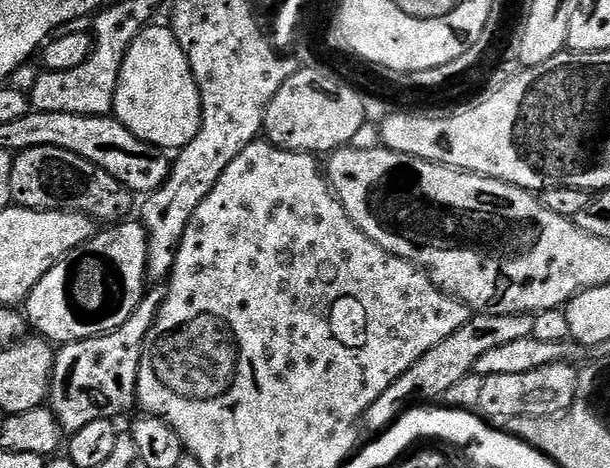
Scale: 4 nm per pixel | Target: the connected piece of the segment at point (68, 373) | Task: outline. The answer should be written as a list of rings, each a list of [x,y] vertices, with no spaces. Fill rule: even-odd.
[[[151,288],[118,331],[67,342],[55,352],[48,403],[65,434],[80,431],[95,419],[116,419],[135,406],[143,347],[165,297],[165,288]]]

